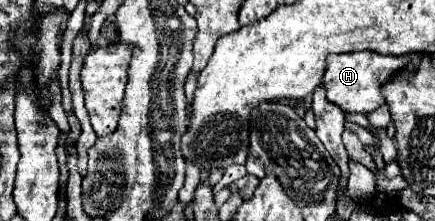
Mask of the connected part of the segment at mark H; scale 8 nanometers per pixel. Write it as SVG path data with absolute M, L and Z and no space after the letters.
M358 51L358 53L334 53L326 59L326 73L322 77L322 85L326 89L326 99L338 105L344 113L370 113L376 107L384 105L384 97L380 93L380 85L388 81L396 71L406 67L410 55L394 57L380 55L374 51Z

